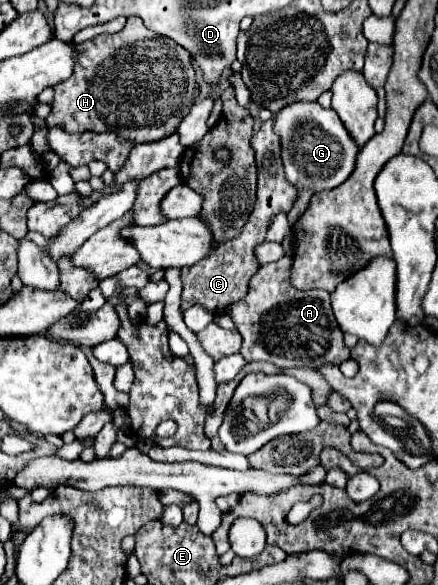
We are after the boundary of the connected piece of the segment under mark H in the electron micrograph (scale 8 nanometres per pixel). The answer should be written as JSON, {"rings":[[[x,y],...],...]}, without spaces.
{"rings":[[[128,18],[126,26],[118,34],[96,36],[88,42],[78,44],[78,50],[80,54],[74,64],[74,74],[62,84],[54,86],[54,104],[50,116],[46,118],[46,124],[50,128],[62,124],[66,132],[114,130],[118,136],[134,140],[136,144],[154,142],[170,136],[198,98],[198,84],[190,54],[174,40],[148,30],[140,18]]]}

